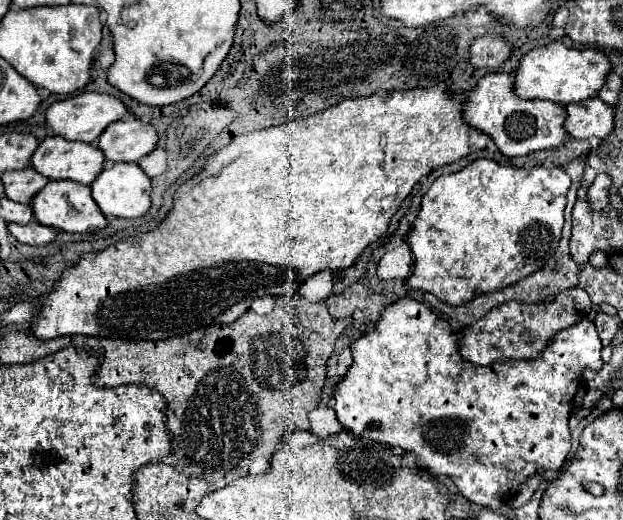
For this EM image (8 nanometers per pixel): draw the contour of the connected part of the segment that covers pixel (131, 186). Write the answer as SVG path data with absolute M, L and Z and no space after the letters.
M129 162L113 164L113 168L107 168L97 176L91 190L93 190L93 200L99 204L105 216L141 218L151 208L151 180L139 168L139 164L129 164Z

